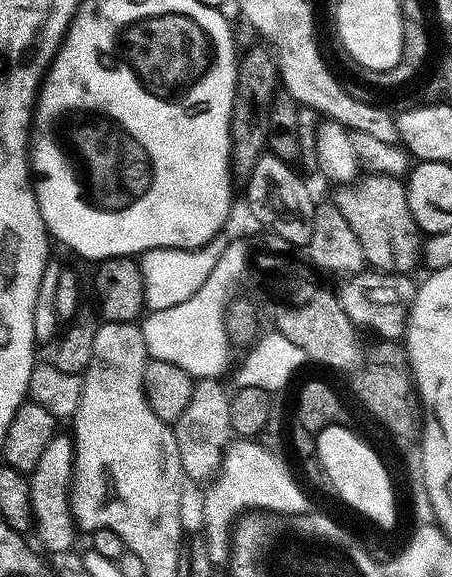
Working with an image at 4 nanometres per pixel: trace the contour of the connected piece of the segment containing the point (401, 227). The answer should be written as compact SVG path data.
M367 175L355 181L354 184L340 188L338 193L337 206L345 215L345 219L349 221L349 225L353 227L357 239L361 239L361 247L367 256L367 265L372 270L380 273L411 275L416 272L415 268L420 268L425 237L419 225L413 219L413 211L409 211L407 186L400 178Z

